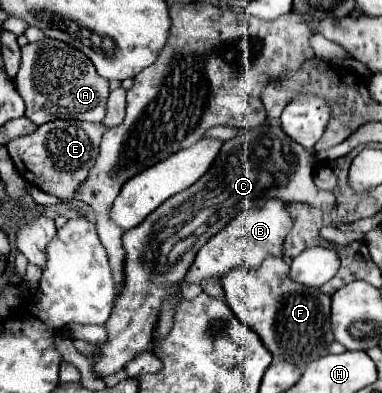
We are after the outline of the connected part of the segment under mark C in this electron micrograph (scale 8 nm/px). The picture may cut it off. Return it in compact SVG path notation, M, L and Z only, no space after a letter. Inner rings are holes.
M266 122L254 130L240 130L240 134L236 138L224 142L222 154L218 154L218 158L214 160L214 164L206 172L206 176L202 176L196 184L192 184L192 188L182 190L180 194L168 198L142 224L124 232L122 242L124 242L124 250L126 250L126 264L124 264L126 280L124 280L122 292L118 294L118 298L114 302L112 316L106 322L108 340L102 346L98 346L102 356L94 358L94 370L98 376L108 376L112 372L118 372L134 358L134 354L138 354L150 346L152 336L154 336L154 328L156 328L156 320L158 320L158 312L160 312L160 304L174 290L174 286L182 280L182 276L186 276L198 250L214 234L218 234L226 226L226 222L230 222L234 216L238 216L238 212L242 212L244 208L246 210L248 208L262 208L262 204L266 204L266 200L270 200L274 196L288 200L288 202L306 202L306 204L316 206L320 210L336 208L336 196L328 190L316 188L316 184L312 180L312 154L306 152L294 140L290 140L282 132L278 122Z

